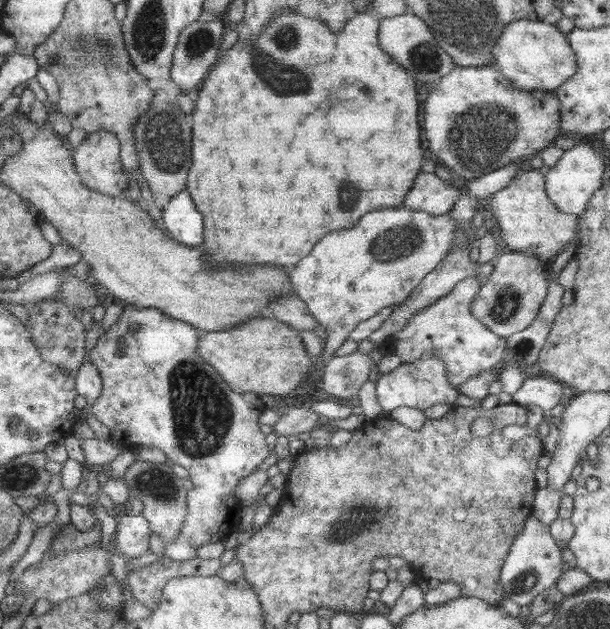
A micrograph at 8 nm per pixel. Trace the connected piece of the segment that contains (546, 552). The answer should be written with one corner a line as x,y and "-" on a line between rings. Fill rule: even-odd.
534,516
527,517
524,520
521,534
513,540
509,554
501,568
501,588
504,599
513,601
519,608
530,606
539,593
557,585
557,579
567,569
561,552
560,544
553,540
548,527

